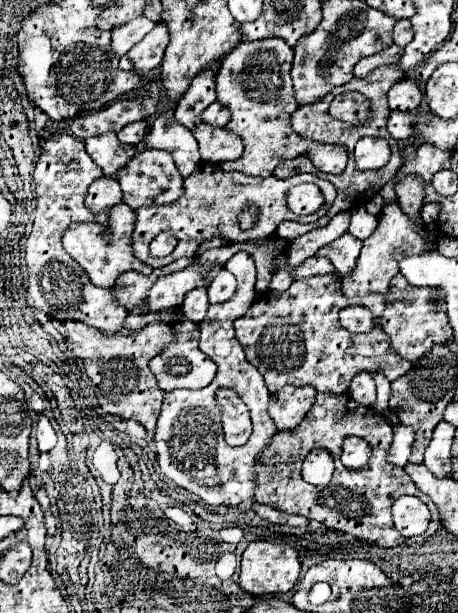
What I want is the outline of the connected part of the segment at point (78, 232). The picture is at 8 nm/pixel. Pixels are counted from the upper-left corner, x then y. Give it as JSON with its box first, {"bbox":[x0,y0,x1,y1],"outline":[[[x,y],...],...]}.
{"bbox":[63,204,151,288],"outline":[[[115,204],[115,208],[109,210],[109,228],[111,228],[111,242],[105,242],[101,238],[101,224],[87,222],[87,224],[71,224],[67,232],[63,234],[63,248],[65,252],[75,258],[89,274],[91,282],[101,288],[113,288],[115,280],[127,272],[135,270],[141,274],[151,274],[151,268],[143,264],[131,250],[131,236],[134,229],[135,213],[127,204]]]}

